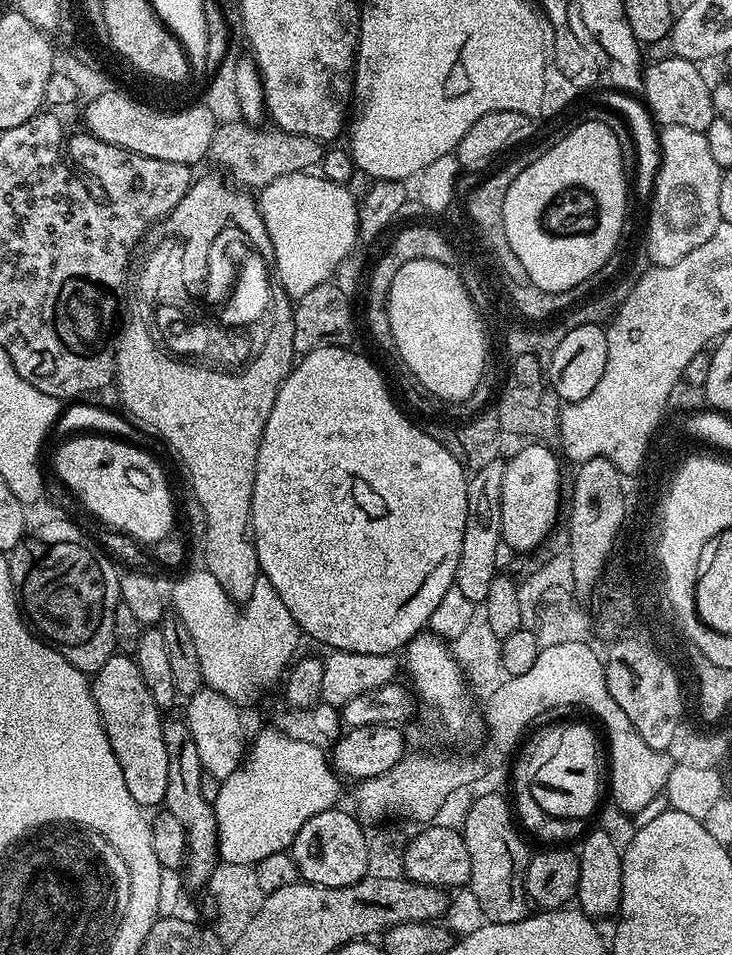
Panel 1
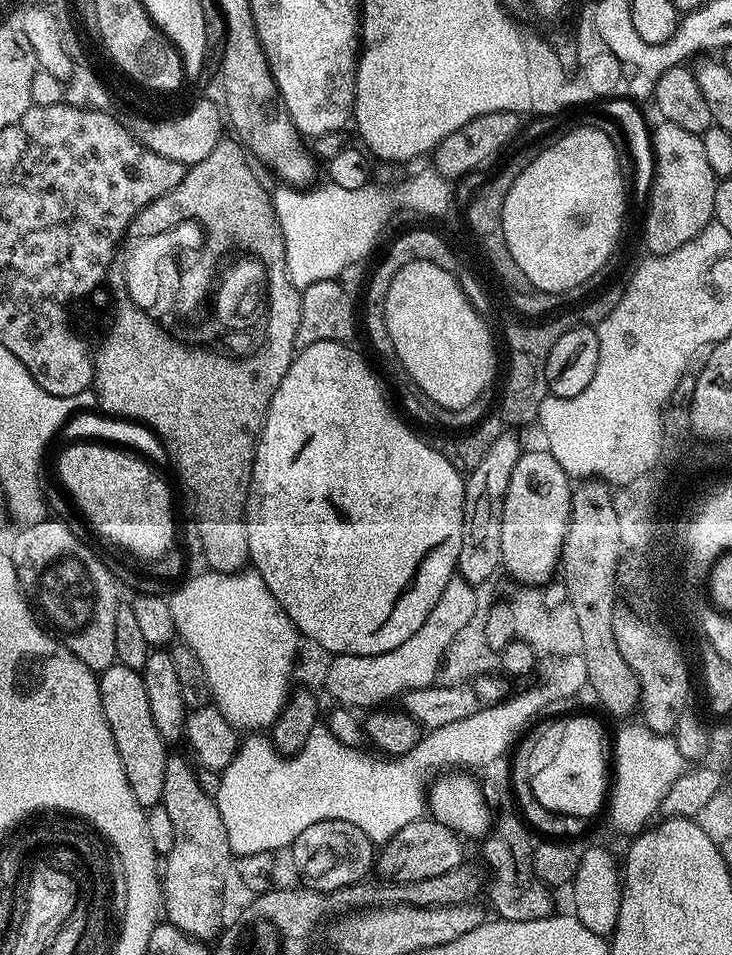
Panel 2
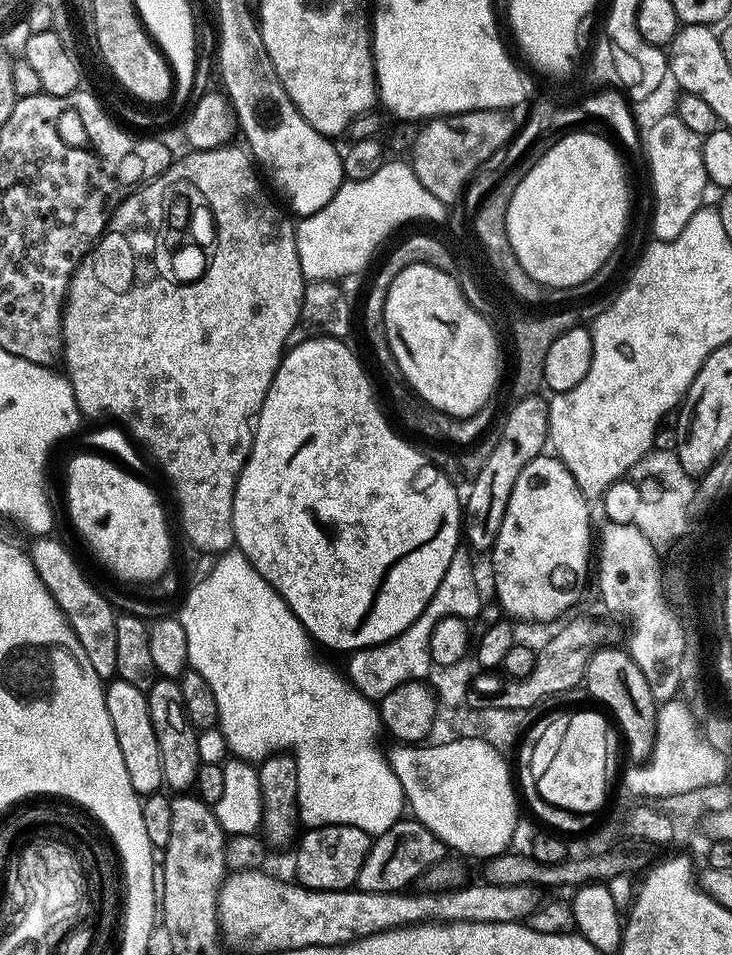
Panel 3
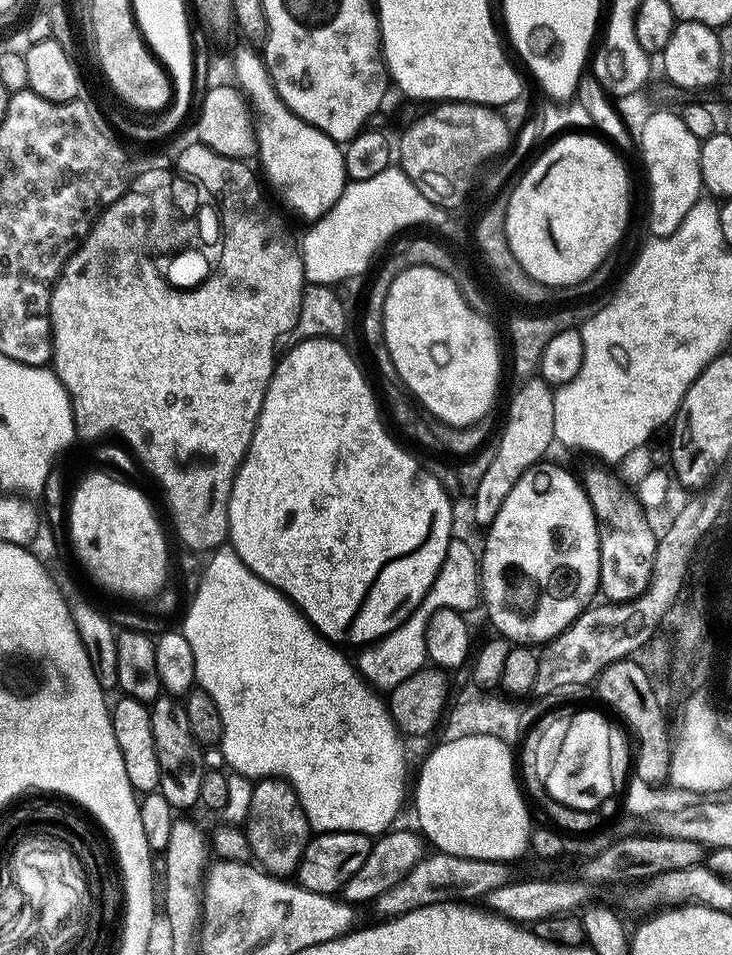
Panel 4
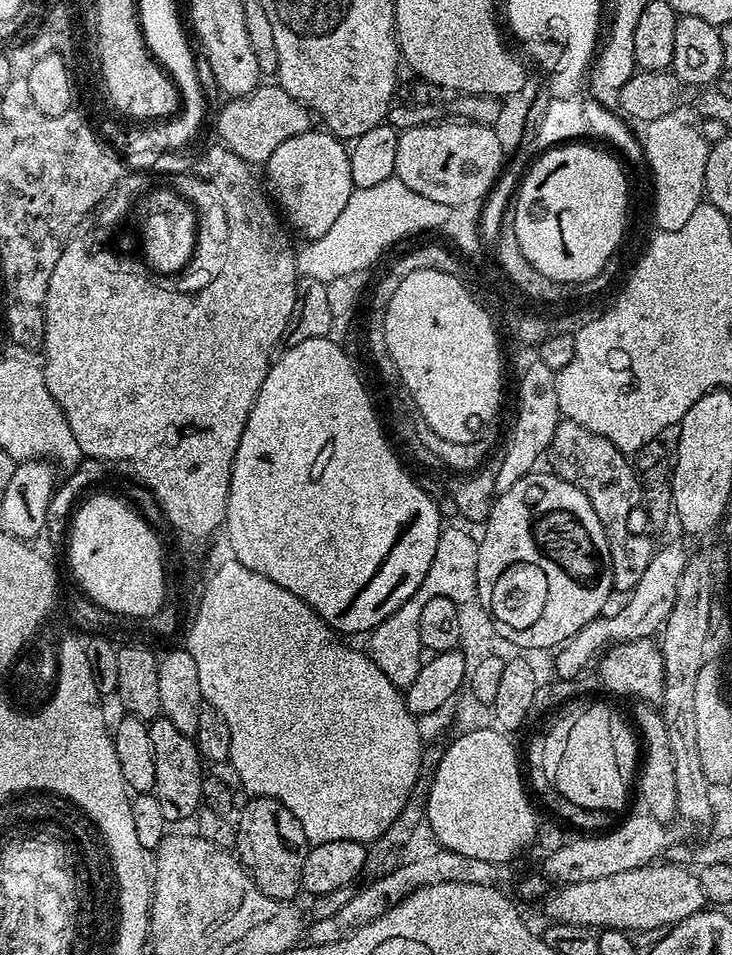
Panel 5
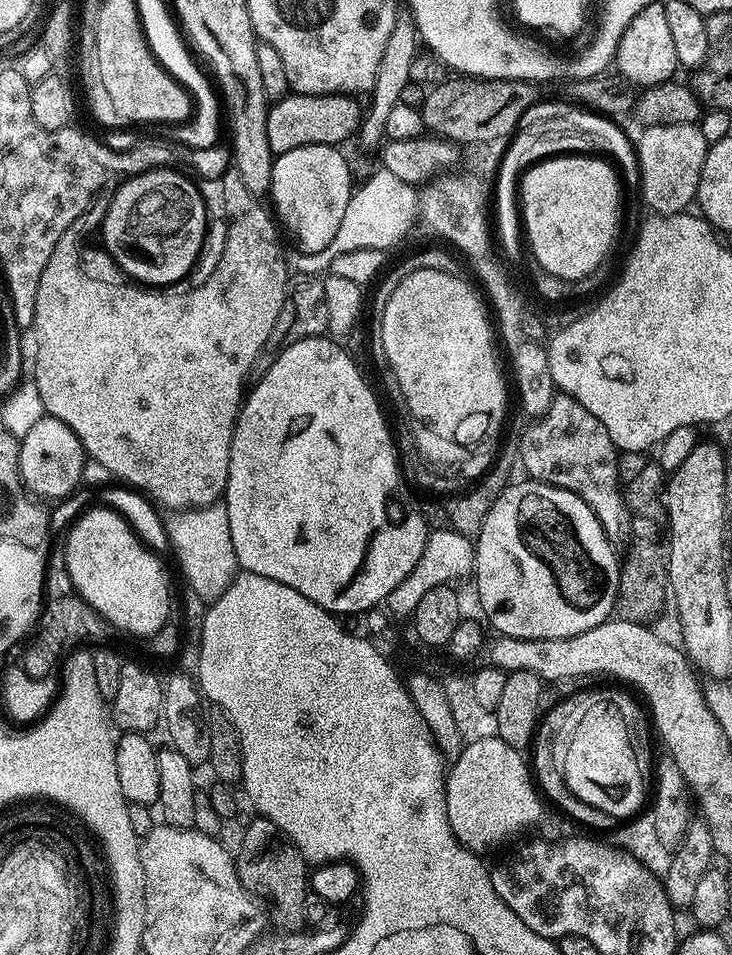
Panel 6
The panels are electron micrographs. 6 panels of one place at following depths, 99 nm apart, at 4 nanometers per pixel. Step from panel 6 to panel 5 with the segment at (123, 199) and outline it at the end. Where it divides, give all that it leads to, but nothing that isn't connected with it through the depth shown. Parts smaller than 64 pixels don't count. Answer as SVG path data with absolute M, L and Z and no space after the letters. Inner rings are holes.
M171 187L150 192L151 190L141 201L142 258L153 273L177 275L190 264L188 262L194 252L196 240L198 241L198 214L192 202Z

